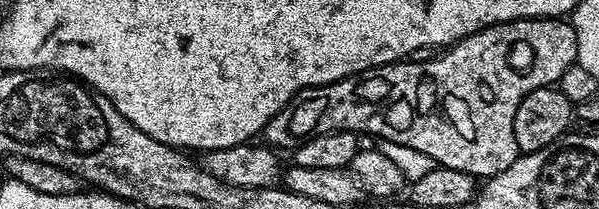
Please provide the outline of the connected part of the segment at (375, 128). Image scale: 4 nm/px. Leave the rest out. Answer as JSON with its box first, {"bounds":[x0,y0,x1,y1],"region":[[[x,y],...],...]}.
{"bounds":[262,19,576,177],"region":[[[515,19],[509,23],[495,23],[493,27],[482,29],[470,37],[461,39],[460,42],[452,44],[443,53],[437,54],[435,58],[425,63],[412,63],[401,61],[399,63],[388,63],[384,67],[372,67],[361,75],[351,75],[342,81],[334,81],[330,85],[321,87],[308,87],[305,91],[299,91],[291,103],[287,103],[281,111],[274,113],[270,121],[264,127],[262,135],[267,146],[273,149],[280,147],[295,148],[298,141],[312,139],[315,135],[330,133],[331,131],[354,131],[368,135],[377,135],[377,140],[397,143],[398,145],[410,145],[410,149],[418,149],[418,153],[426,153],[439,166],[450,169],[462,169],[462,173],[470,173],[477,177],[491,177],[502,173],[502,169],[510,169],[510,165],[521,154],[518,145],[514,141],[514,113],[518,113],[518,105],[526,93],[530,93],[539,87],[551,87],[559,84],[560,78],[572,64],[576,63],[576,34],[571,22],[559,19]]]}

